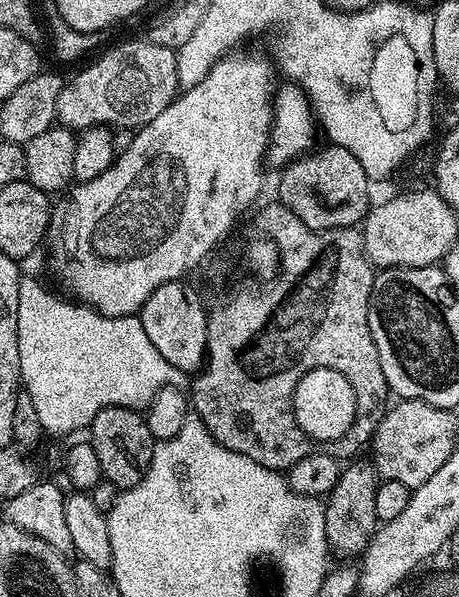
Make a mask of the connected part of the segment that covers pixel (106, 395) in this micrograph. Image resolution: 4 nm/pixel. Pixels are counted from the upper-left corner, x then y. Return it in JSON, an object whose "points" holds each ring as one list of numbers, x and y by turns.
{"points":[[22,275,16,288,19,374,23,388,29,392,36,407,44,433,65,436,81,429,84,431,103,409,143,410,162,388,184,387,184,372,172,366,154,348,153,342,149,342,138,315,103,316,82,302,59,298,33,276]]}

